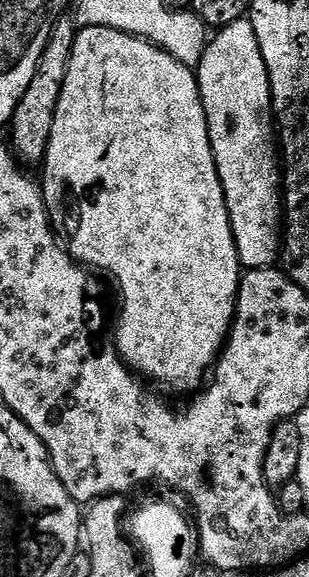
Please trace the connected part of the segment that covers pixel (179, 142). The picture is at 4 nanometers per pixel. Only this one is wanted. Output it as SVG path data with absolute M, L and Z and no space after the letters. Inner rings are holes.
M81 27L77 31L70 66L66 70L66 82L58 98L58 106L54 114L54 130L50 130L48 152L42 161L43 168L44 207L47 208L49 221L53 225L65 224L62 240L69 254L89 269L101 268L102 271L109 272L120 283L124 305L120 308L120 320L118 316L114 331L116 349L120 352L121 360L145 381L157 380L158 383L165 384L176 392L195 393L205 383L210 369L220 359L220 353L228 342L228 332L236 316L236 295L240 292L242 275L238 246L234 242L230 214L210 142L208 119L200 97L200 81L197 73L182 62L178 62L178 58L163 52L148 40L141 40L139 36L131 36L113 28Z

